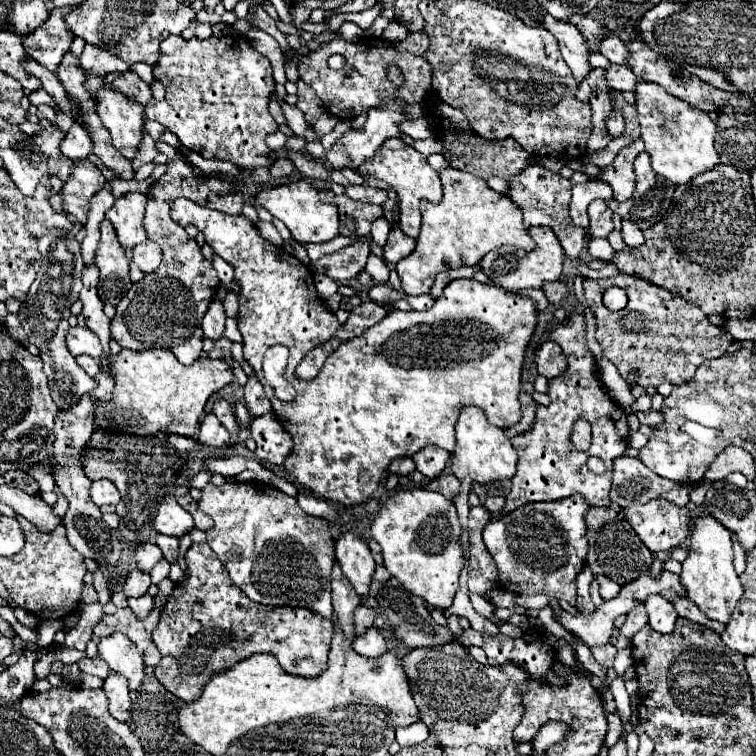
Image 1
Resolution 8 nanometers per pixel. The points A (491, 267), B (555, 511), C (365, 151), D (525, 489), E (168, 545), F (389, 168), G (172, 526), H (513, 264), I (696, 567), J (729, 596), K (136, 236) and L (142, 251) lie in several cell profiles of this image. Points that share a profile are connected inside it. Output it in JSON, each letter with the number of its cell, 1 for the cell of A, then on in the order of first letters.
{"A":1,"B":2,"C":3,"D":4,"E":5,"F":6,"G":7,"H":1,"I":8,"J":8,"K":9,"L":10}

